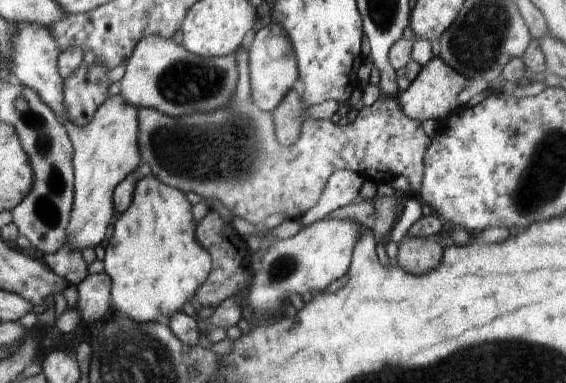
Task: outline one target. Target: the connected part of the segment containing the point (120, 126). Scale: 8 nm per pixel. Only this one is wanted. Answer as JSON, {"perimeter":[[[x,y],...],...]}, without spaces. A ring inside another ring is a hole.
{"perimeter":[[[114,95],[100,107],[92,122],[82,127],[71,121],[62,123],[73,145],[74,169],[74,203],[66,238],[67,243],[80,252],[88,247],[95,248],[106,237],[106,229],[114,217],[116,185],[142,163],[138,149],[138,113],[140,108],[126,103],[120,95]]]}

